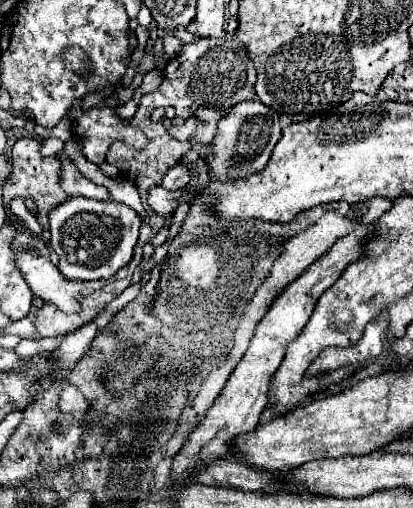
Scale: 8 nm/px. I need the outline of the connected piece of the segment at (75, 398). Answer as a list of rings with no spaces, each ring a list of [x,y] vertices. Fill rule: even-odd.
[[[66,383],[62,387],[62,393],[60,393],[60,409],[76,419],[84,419],[86,417],[86,411],[88,411],[88,405],[86,405],[86,399],[80,395],[80,391]]]

